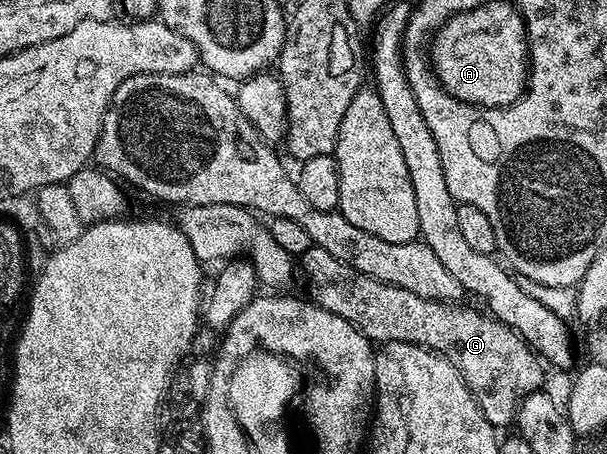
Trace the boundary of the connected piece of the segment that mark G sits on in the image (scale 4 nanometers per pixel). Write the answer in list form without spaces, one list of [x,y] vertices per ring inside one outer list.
[[[311,244],[308,252],[302,254],[300,269],[301,272],[302,269],[306,272],[306,281],[310,284],[309,296],[314,304],[352,323],[352,327],[359,329],[371,343],[388,341],[412,343],[421,348],[430,349],[447,360],[464,379],[468,391],[473,395],[474,402],[479,405],[484,418],[495,427],[513,426],[518,415],[518,404],[528,394],[537,393],[543,388],[544,365],[538,354],[526,344],[516,330],[510,329],[501,321],[494,320],[485,312],[476,313],[468,309],[464,303],[424,299],[420,295],[412,295],[412,291],[404,291],[404,287],[392,287],[388,283],[372,279],[348,267],[348,263],[340,263],[332,255],[328,255],[328,251],[324,251],[316,244]]]

